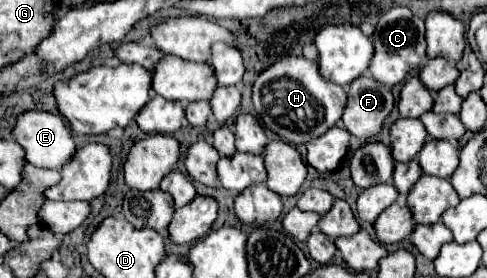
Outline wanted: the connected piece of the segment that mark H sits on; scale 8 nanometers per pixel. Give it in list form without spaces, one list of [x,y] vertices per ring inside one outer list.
[[[288,56],[266,68],[254,82],[254,108],[266,128],[276,132],[288,144],[306,144],[322,136],[342,116],[346,106],[344,86],[336,86],[320,78],[318,62],[304,56]]]

